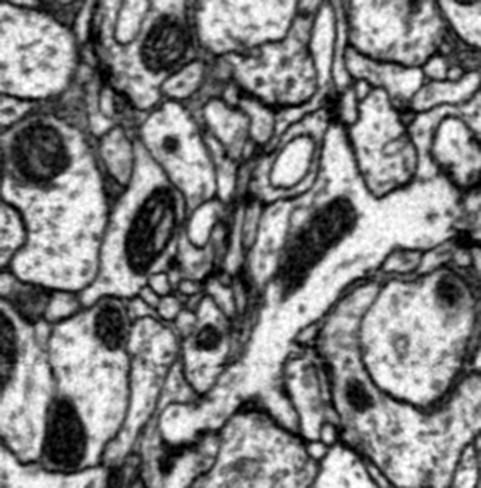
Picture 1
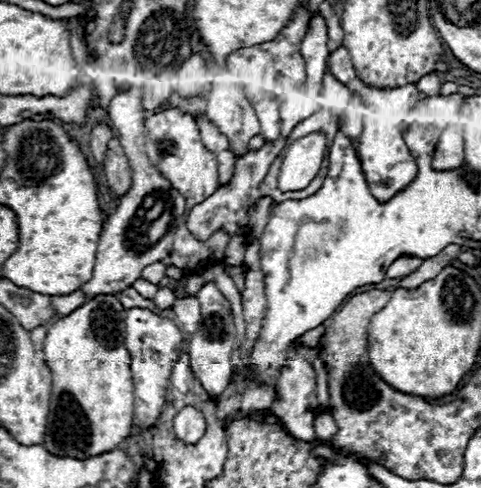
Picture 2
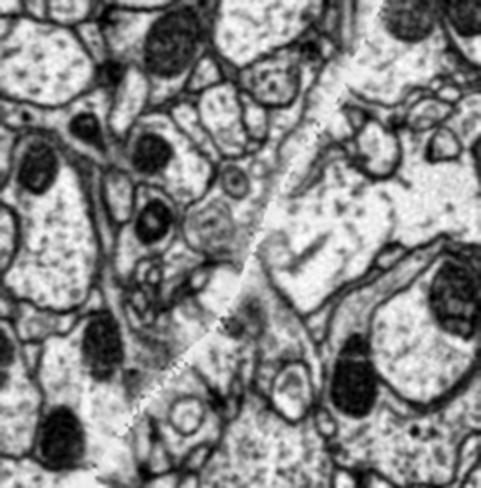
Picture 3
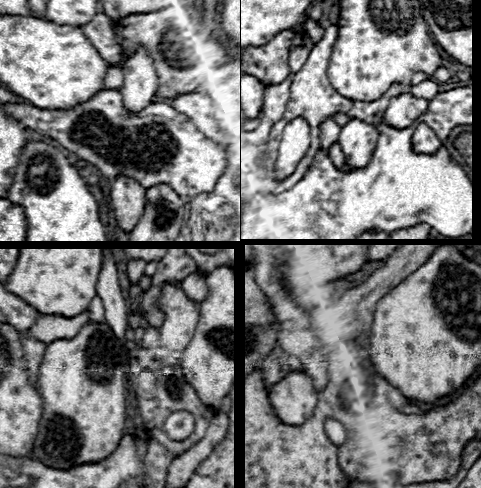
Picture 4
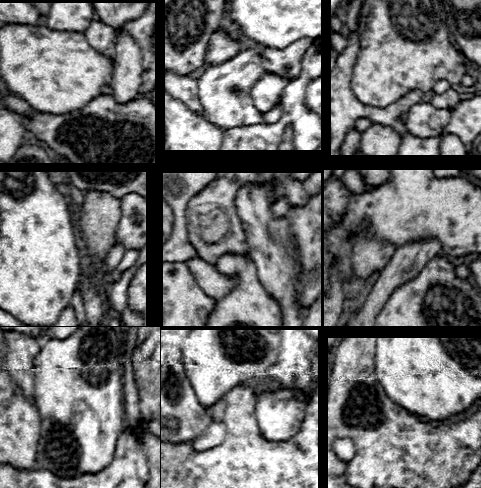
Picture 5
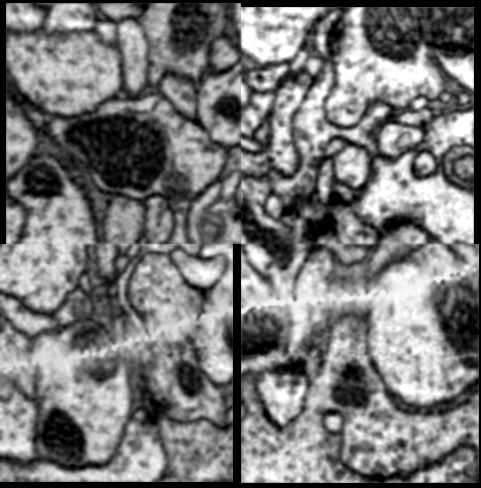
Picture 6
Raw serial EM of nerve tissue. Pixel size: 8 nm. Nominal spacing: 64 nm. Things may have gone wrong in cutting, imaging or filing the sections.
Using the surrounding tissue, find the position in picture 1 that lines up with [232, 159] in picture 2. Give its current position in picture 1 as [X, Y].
[228, 158]

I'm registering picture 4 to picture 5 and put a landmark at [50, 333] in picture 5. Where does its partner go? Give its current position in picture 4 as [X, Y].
[58, 335]

